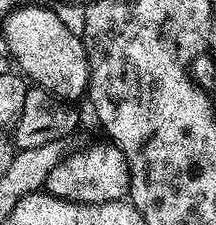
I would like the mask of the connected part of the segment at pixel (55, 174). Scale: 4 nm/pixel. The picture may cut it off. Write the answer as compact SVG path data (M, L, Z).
M104 141L85 146L74 154L66 153L57 166L51 168L44 189L68 202L122 201L129 192L129 165L125 153L116 144Z

